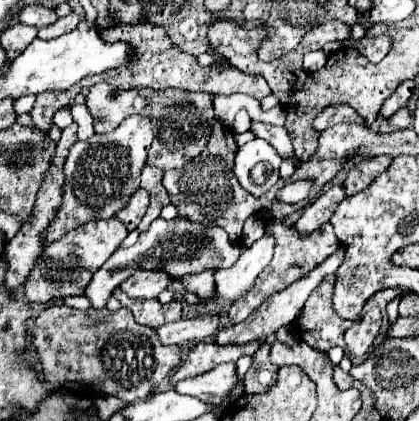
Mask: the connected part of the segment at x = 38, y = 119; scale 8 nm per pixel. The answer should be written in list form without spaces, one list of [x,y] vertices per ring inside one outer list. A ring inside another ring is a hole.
[[[82,83],[70,87],[68,91],[58,91],[58,93],[42,93],[36,97],[36,103],[30,111],[30,117],[32,117],[32,123],[36,129],[48,133],[50,129],[50,123],[52,123],[52,115],[64,107],[64,105],[70,105],[70,101],[76,97],[76,93],[82,89]]]

